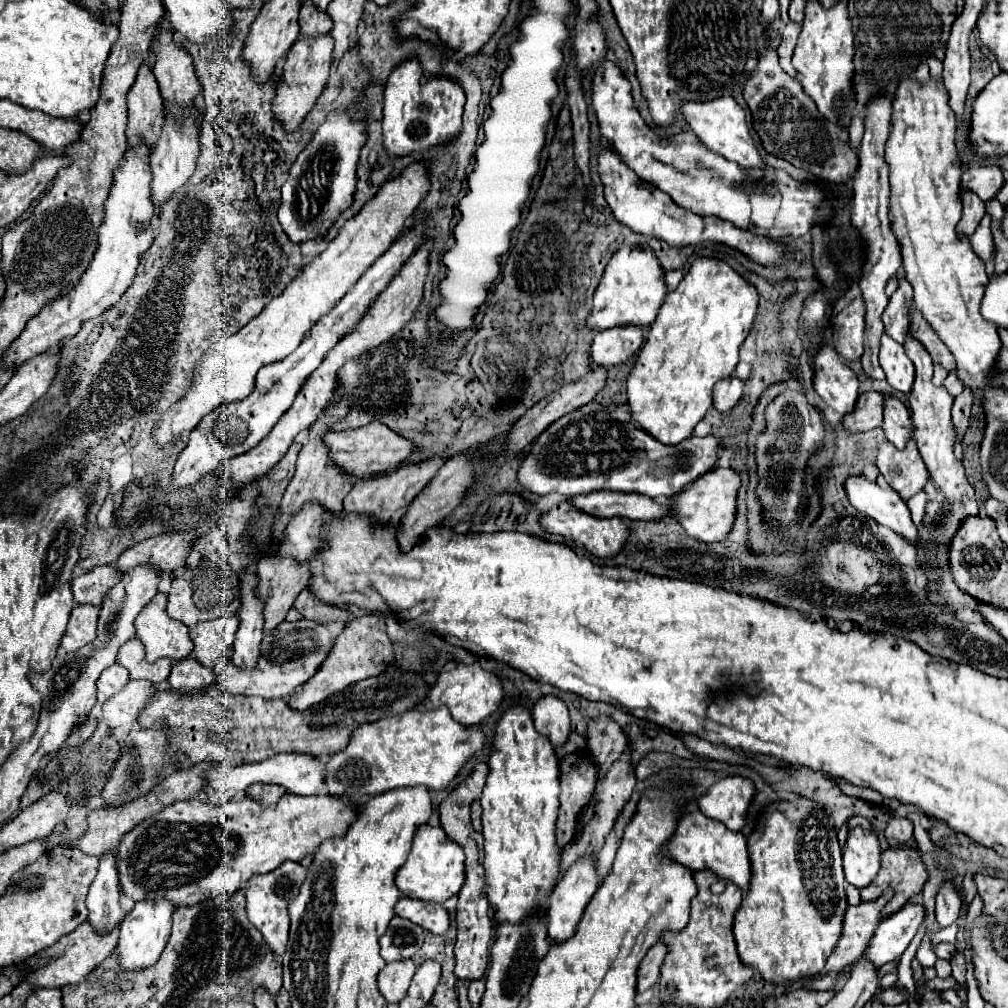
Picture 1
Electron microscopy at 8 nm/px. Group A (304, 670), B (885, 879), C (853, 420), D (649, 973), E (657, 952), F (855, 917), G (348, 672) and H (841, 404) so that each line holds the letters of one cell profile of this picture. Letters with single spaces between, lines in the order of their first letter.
A
B
C
D E
F
G
H

